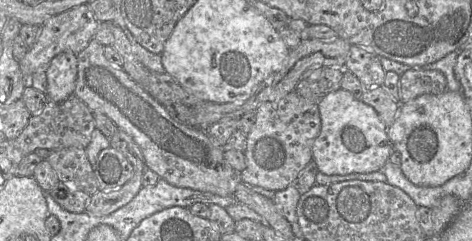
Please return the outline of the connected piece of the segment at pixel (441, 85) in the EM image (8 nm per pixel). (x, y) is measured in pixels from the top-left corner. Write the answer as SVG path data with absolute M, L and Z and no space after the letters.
M410 68L400 76L400 104L422 94L439 95L447 90L445 75L438 70Z

